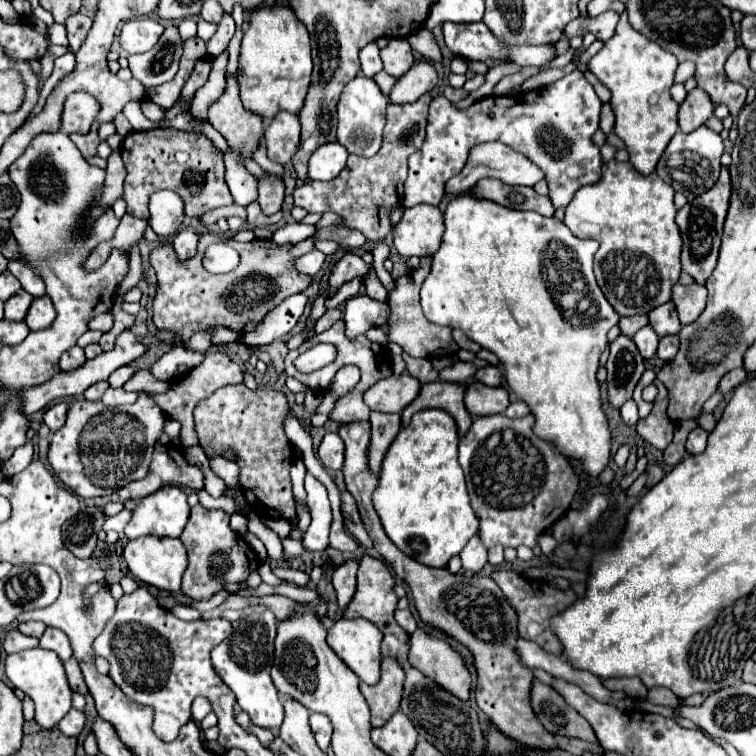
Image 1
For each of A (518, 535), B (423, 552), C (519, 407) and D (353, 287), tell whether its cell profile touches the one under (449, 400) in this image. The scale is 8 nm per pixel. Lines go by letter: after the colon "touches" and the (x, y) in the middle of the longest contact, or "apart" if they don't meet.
A: touches (468, 428)
B: touches (436, 408)
C: apart
D: apart

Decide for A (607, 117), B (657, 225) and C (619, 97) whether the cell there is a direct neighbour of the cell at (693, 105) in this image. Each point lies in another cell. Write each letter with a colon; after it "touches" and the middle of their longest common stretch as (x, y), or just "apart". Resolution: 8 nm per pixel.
A: apart
B: apart
C: touches (677, 117)

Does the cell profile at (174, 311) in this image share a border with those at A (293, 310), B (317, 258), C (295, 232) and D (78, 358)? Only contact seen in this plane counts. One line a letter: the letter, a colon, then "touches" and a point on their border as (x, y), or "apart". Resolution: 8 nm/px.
A: touches (270, 311)
B: touches (296, 268)
C: touches (297, 242)
D: apart

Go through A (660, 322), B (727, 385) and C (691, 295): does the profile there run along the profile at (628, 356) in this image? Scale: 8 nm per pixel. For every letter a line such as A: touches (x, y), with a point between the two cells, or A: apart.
A: apart
B: apart
C: apart

